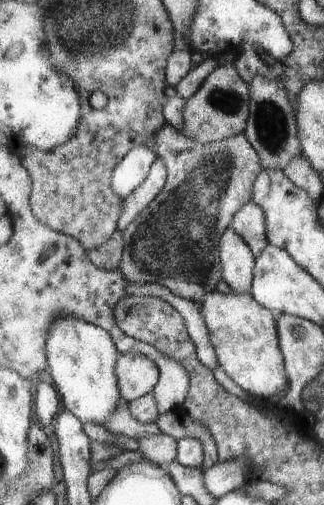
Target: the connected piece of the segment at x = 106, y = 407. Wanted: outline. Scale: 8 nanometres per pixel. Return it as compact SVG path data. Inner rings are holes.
M77 314L71 318L59 318L51 330L47 352L50 358L48 368L67 410L78 415L83 424L107 424L117 414L123 397L118 377L121 354L111 332L77 318Z

